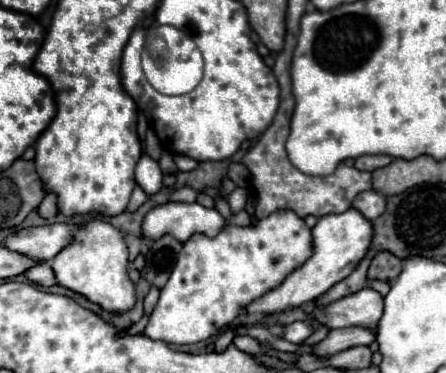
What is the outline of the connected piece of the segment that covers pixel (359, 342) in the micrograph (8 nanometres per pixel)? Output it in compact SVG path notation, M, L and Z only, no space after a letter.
M349 326L349 328L339 328L339 330L331 330L329 336L319 342L319 350L315 350L317 356L325 356L325 354L335 354L353 346L369 346L375 340L375 332L373 328L361 328L361 326Z

